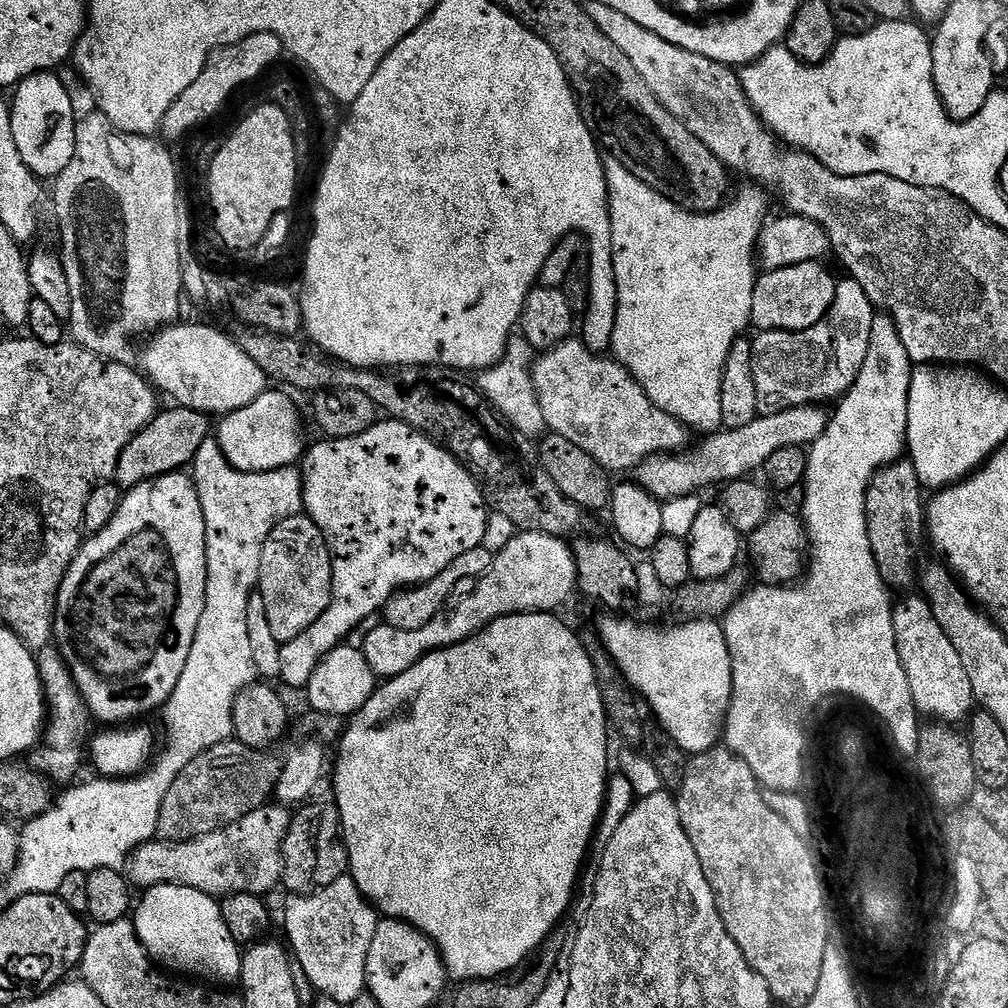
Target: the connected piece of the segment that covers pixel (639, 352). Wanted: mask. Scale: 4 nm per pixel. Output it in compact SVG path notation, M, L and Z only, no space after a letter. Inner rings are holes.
M611 158L605 159L604 177L608 187L608 213L612 223L612 271L610 276L614 281L614 315L610 320L610 341L612 340L613 352L611 355L627 372L632 373L634 379L640 383L642 390L650 398L650 402L654 402L654 406L666 410L666 414L673 416L678 423L693 433L711 434L722 425L720 386L726 358L734 342L747 333L744 331L749 331L752 323L752 291L758 279L758 264L754 259L754 253L760 242L760 231L766 223L766 216L760 213L761 189L756 186L742 189L737 196L735 193L724 203L717 212L687 212L686 209L678 207L673 200L667 200L665 196L658 194L650 186L646 186L646 182L634 178L634 174L630 174L630 170L622 166L622 162Z

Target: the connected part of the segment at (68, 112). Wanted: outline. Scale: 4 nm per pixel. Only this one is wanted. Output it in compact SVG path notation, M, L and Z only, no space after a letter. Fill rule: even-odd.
M40 72L37 76L26 78L22 83L16 85L14 95L11 97L10 107L12 109L12 129L14 130L14 146L18 146L18 154L31 172L37 178L55 178L70 166L74 158L74 146L76 145L76 125L78 123L78 111L72 105L72 96L68 88L52 72Z

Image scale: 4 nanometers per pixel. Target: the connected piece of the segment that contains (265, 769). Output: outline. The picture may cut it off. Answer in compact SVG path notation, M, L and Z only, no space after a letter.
M233 738L198 754L174 780L158 810L156 835L169 844L181 844L214 830L229 828L273 799L278 760L264 750L248 748Z

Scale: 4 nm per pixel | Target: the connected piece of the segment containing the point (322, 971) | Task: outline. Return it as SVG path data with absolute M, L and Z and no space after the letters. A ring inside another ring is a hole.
M348 874L312 896L289 895L287 899L284 904L284 932L288 935L286 944L295 963L302 966L306 978L321 997L341 1006L350 1006L366 992L366 954L370 954L370 942L374 942L374 930L378 923L376 909L360 893Z

